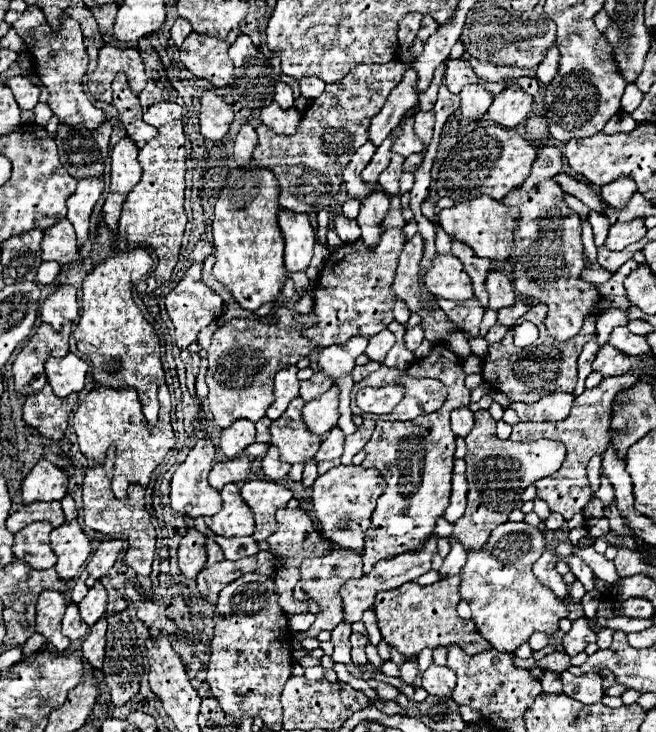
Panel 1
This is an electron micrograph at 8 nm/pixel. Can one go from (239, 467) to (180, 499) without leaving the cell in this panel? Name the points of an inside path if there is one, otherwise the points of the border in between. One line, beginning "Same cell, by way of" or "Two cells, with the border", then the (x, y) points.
Two cells, with the border (214, 463), (211, 472), (209, 473), (208, 480), (211, 484), (211, 487), (214, 487), (215, 489), (217, 489), (217, 491), (220, 492)

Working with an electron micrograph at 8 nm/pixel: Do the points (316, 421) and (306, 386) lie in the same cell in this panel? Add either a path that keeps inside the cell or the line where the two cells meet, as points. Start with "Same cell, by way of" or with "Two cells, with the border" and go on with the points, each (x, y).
Two cells, with the border (306, 404), (318, 399), (333, 386)

